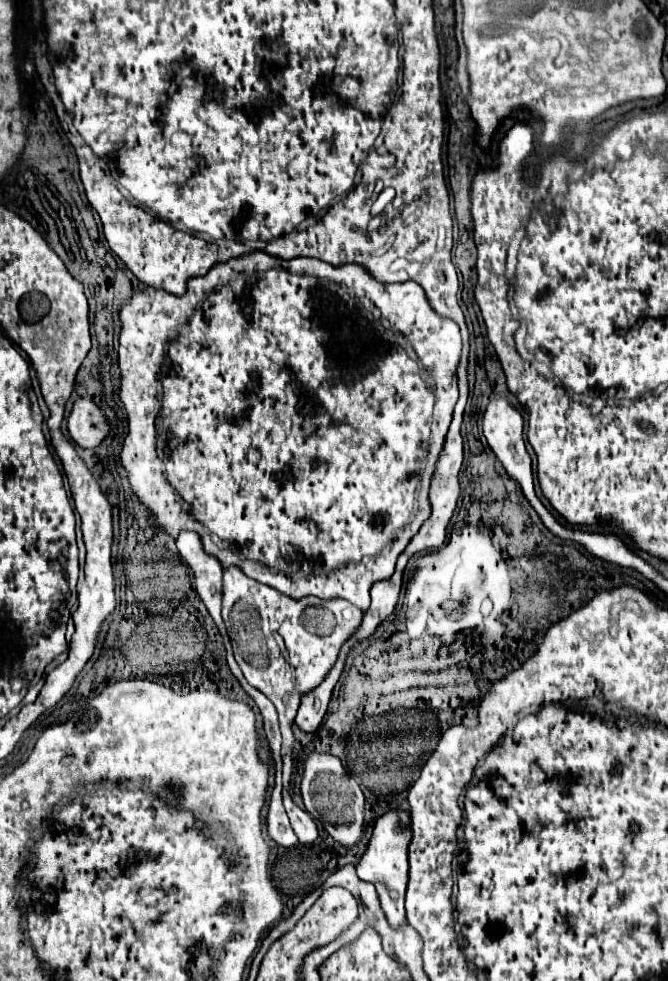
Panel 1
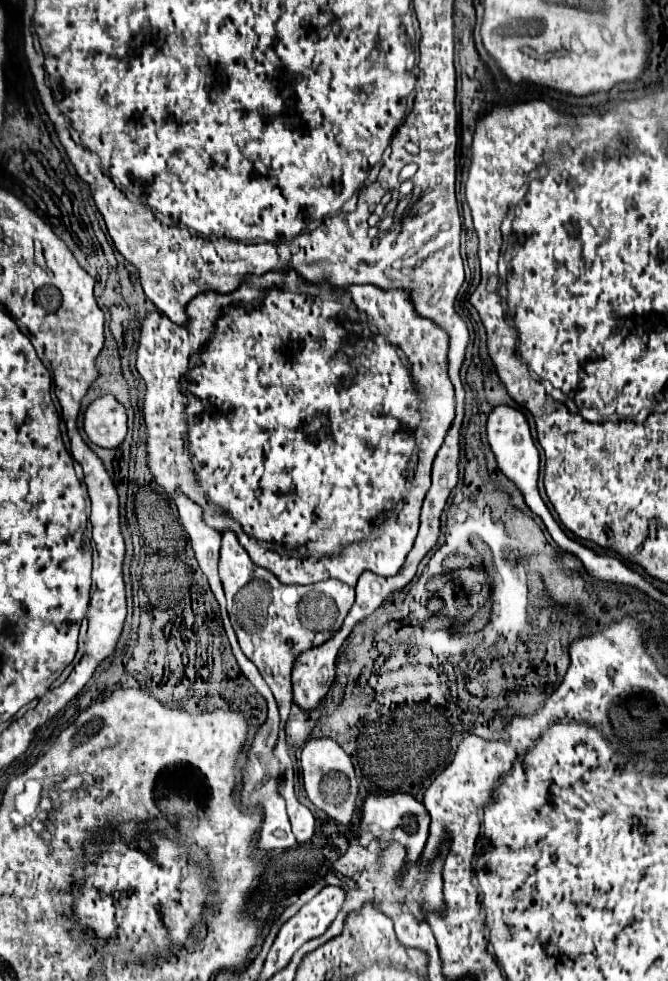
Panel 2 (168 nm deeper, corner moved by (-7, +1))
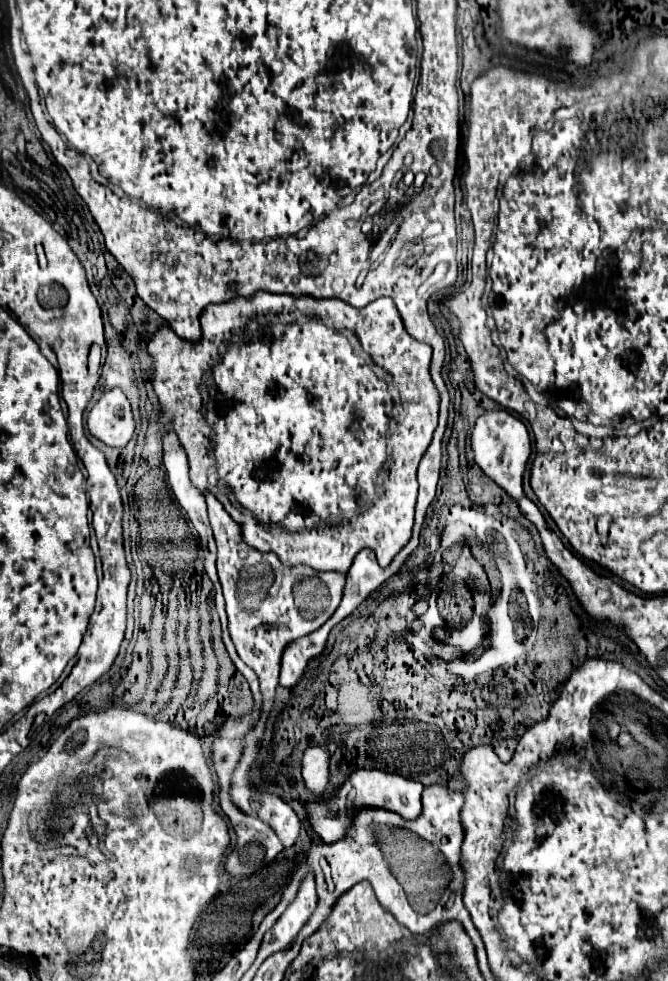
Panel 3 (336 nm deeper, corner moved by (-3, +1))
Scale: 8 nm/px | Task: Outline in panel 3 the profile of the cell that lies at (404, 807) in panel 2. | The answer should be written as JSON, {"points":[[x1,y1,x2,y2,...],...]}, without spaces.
{"points":[[357,770,341,786,337,798,333,798,329,802,309,804,307,814,309,814,309,822,315,828,315,832,327,844,333,844,333,842,339,842,341,838,345,838,345,834,349,832,349,826,353,824,353,818,355,818,357,810,363,810,363,808,391,810,391,812,399,814,403,820,417,820,421,816,421,810,423,810,421,792,423,792,423,786,419,782,407,780,403,776,387,774,383,770]]}

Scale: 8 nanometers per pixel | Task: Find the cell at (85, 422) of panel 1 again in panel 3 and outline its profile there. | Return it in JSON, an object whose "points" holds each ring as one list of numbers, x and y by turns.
{"points":[[119,388,103,392,87,416,89,432,107,446,123,448,133,436,135,422,131,406]]}

